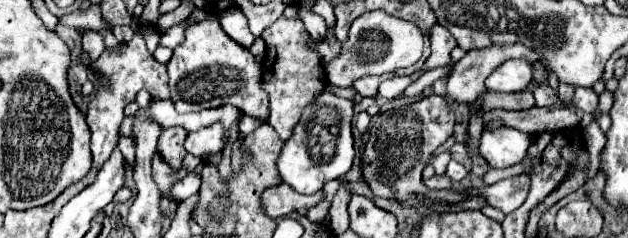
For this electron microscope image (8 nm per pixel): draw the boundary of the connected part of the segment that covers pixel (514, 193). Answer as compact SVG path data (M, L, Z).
M520 175L520 177L510 177L504 181L498 181L490 187L484 189L472 189L472 195L482 195L486 197L486 201L492 207L500 209L505 215L518 209L524 199L528 197L528 187L530 187L530 179L528 175Z

